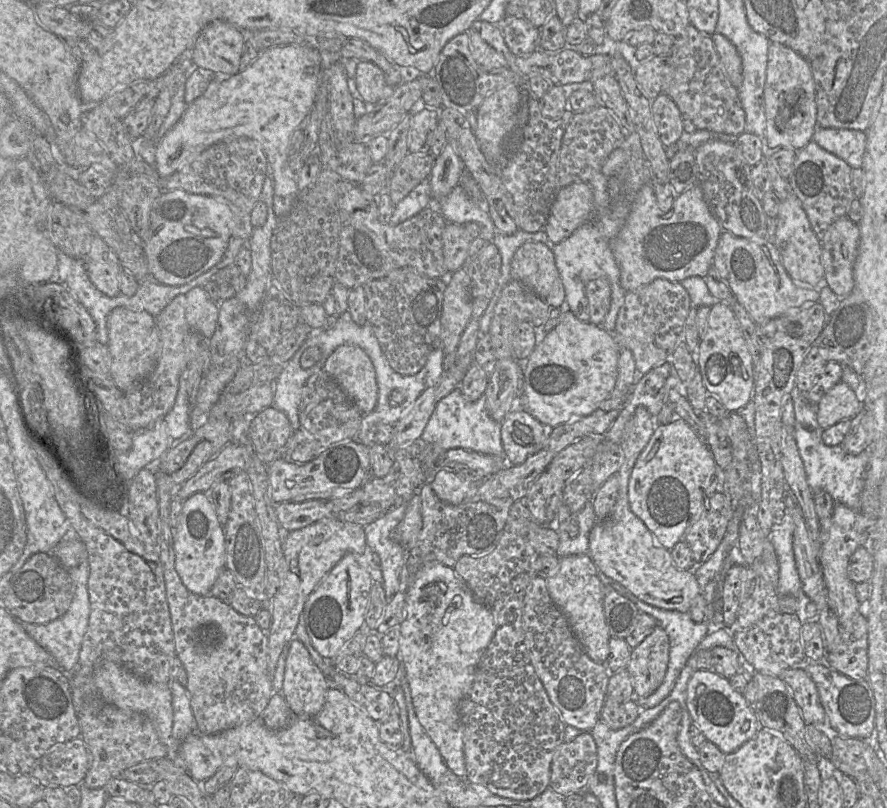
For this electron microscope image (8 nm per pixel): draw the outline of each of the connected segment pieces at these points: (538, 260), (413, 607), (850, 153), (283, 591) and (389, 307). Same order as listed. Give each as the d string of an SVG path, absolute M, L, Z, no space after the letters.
M528 242L519 247L512 259L511 276L551 307L565 303L565 289L554 254L544 243Z
M429 562L416 573L409 586L406 614L399 628L399 654L417 718L447 767L466 779L459 703L471 688L476 666L495 634L493 614L474 598L454 568Z
M817 126L812 141L845 161L852 169L862 169L866 148L865 131Z
M336 517L322 519L300 530L291 531L283 540L283 580L276 595L271 599L272 617L268 633L267 669L270 676L274 676L278 659L290 642L295 638L296 627L304 606L311 593L318 584L332 570L332 568L348 553L352 553L359 565L366 570L374 583L383 583L382 571L375 565L371 556L371 549L366 542L364 527L350 524Z
M401 267L363 285L366 318L393 370L415 375L433 350L441 347L441 315L447 280L429 278L412 267Z

